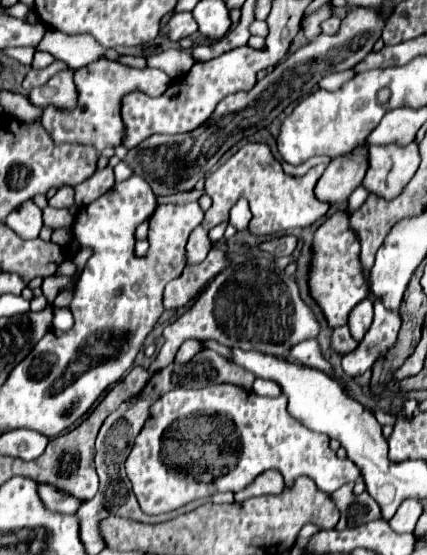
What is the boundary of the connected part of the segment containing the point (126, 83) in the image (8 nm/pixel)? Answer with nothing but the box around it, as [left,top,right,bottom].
[22,58,170,152]

